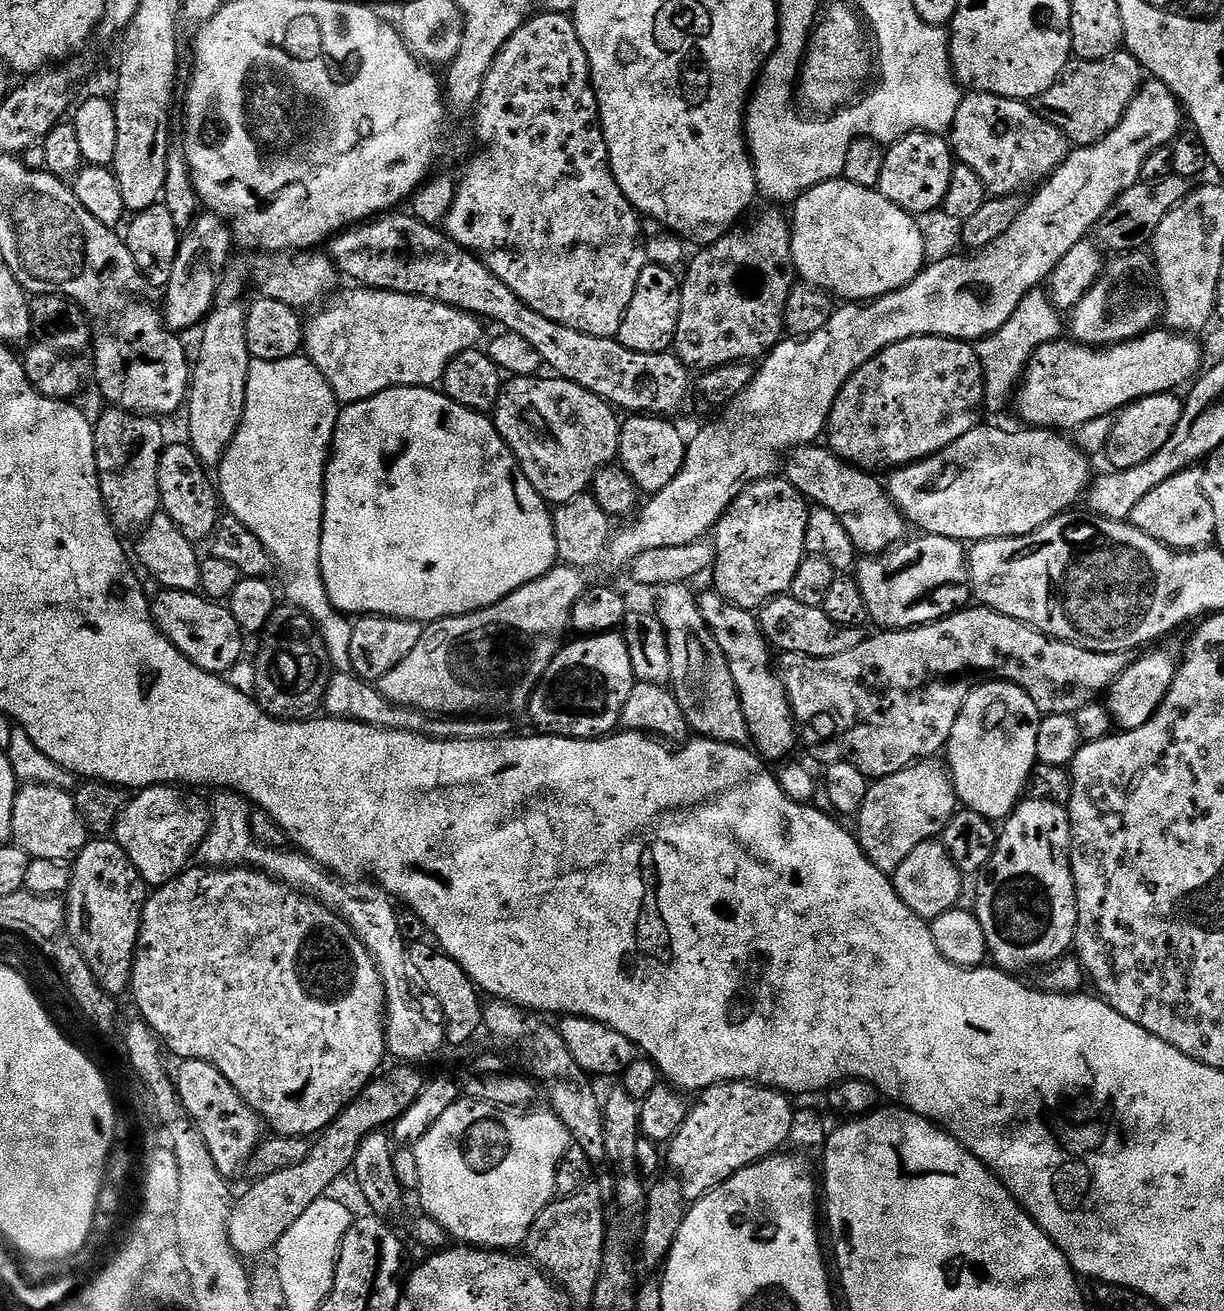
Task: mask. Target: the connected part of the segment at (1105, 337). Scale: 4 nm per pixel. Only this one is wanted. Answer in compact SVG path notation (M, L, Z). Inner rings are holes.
M1137 250L1117 255L1113 260L1116 261L1113 264L1111 261L1105 267L1102 275L1096 280L1096 285L1070 313L1070 336L1077 344L1087 344L1089 348L1110 348L1115 344L1125 344L1139 336L1145 336L1161 323L1164 315L1164 298L1158 291L1155 259L1147 251Z

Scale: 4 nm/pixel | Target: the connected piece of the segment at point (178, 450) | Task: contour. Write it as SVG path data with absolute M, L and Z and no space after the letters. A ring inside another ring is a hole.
M169 443L160 459L158 480L162 512L176 523L178 530L182 530L188 540L207 541L222 519L222 501L213 477L212 480L208 477L209 469L198 458L191 443L183 443Z

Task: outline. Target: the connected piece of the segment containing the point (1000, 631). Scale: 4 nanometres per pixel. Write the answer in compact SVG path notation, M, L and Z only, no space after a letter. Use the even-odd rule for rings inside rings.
M969 606L961 608L953 616L947 616L933 624L927 624L921 628L902 628L899 630L880 630L875 633L877 636L869 635L854 650L846 650L846 654L834 654L833 656L807 656L797 652L785 652L778 660L778 675L784 684L788 695L788 701L792 707L792 715L796 718L799 735L802 737L802 744L808 747L808 752L822 766L829 766L834 763L849 763L856 766L858 770L865 773L869 778L883 778L890 774L898 774L906 770L912 764L931 761L933 758L945 751L948 747L948 739L954 730L954 722L958 722L958 714L971 694L973 688L981 682L991 678L996 682L1016 684L1038 706L1042 714L1049 716L1071 716L1086 705L1093 703L1099 694L1107 693L1114 681L1128 669L1130 660L1123 652L1095 652L1079 648L1076 644L1068 644L1064 640L1056 640L1052 636L1045 636L1044 633L1031 628L1029 624L1018 622L1014 618L1006 618L1006 614L998 614L994 610L983 606Z

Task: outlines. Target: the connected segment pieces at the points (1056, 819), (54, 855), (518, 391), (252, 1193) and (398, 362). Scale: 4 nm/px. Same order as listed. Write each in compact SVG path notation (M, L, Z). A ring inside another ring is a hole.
M1025 798L1003 821L999 834L994 858L990 858L977 879L980 881L976 884L974 911L986 934L991 963L1009 974L1024 974L1020 972L1043 969L1064 959L1076 943L1076 924L1080 915L1076 909L1076 883L1072 873L1072 820L1063 803L1052 798Z
M25 783L16 793L12 840L15 847L21 848L33 860L72 862L90 840L90 833L78 814L71 791L52 785Z
M517 376L505 383L500 401L494 409L494 423L498 434L516 456L521 470L530 478L534 490L552 506L568 505L577 496L587 493L592 480L609 467L620 455L621 417L608 401L598 398L590 390L569 380L551 378L540 380L536 376Z
M412 1066L396 1067L400 1068L394 1069L393 1072L385 1071L383 1074L373 1078L341 1110L340 1117L332 1125L324 1129L323 1132L319 1133L318 1139L315 1141L317 1144L313 1148L311 1145L307 1149L302 1162L298 1162L294 1166L286 1166L269 1176L259 1177L255 1182L252 1182L256 1184L250 1185L241 1196L239 1193L238 1199L232 1205L232 1213L230 1214L230 1242L241 1258L260 1256L263 1252L271 1253L275 1249L277 1242L282 1238L282 1234L286 1234L286 1230L290 1230L290 1226L294 1226L294 1222L298 1222L298 1218L302 1218L302 1214L310 1206L314 1206L314 1202L325 1199L327 1192L324 1191L344 1171L348 1172L353 1167L359 1147L362 1146L365 1138L373 1132L379 1132L387 1129L389 1126L395 1125L396 1120L402 1118L402 1114L406 1114L406 1110L410 1110L410 1106L414 1106L414 1098L418 1098L418 1094L422 1094L426 1083L426 1076L423 1076L416 1068L408 1068Z
M356 286L353 289L353 292L341 291L331 303L321 307L315 313L317 316L307 321L304 330L306 355L314 366L318 366L326 382L330 382L341 405L357 404L391 388L431 388L439 385L452 359L481 343L481 321L471 312L421 296L383 292L381 288Z

